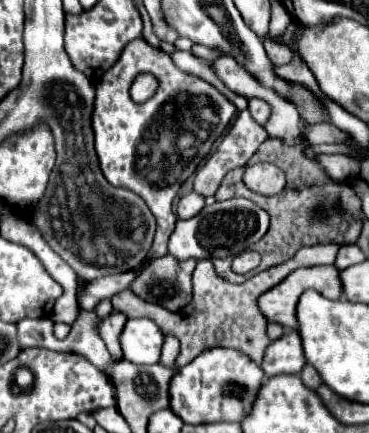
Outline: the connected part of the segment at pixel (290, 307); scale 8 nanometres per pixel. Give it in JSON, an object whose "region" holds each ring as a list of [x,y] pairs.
{"region":[[[311,266],[311,268],[299,268],[295,272],[291,272],[283,282],[279,282],[277,286],[273,286],[271,290],[267,290],[263,296],[259,296],[259,310],[263,312],[263,316],[269,320],[269,322],[277,322],[281,326],[285,326],[287,330],[295,330],[297,328],[297,318],[295,318],[295,306],[297,306],[297,300],[299,296],[305,292],[305,290],[317,290],[321,296],[325,298],[341,298],[341,292],[339,292],[339,270],[335,270],[335,266]]]}

